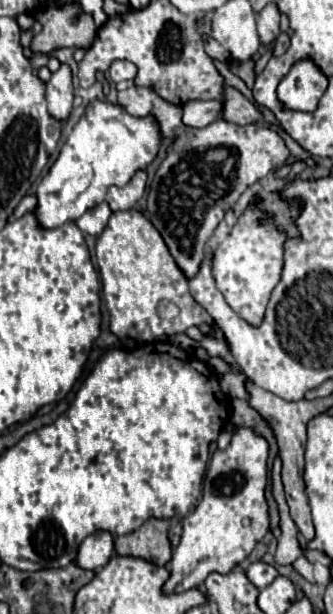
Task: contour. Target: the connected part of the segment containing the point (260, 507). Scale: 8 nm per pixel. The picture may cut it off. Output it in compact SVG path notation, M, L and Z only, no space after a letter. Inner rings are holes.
M237 427L227 449L213 453L203 479L203 499L195 511L183 519L183 535L169 563L171 577L163 587L165 593L183 593L199 587L213 571L229 573L253 551L257 541L265 537L269 531L269 505L265 499L267 457L269 443L251 427ZM243 519L251 523L245 525Z

